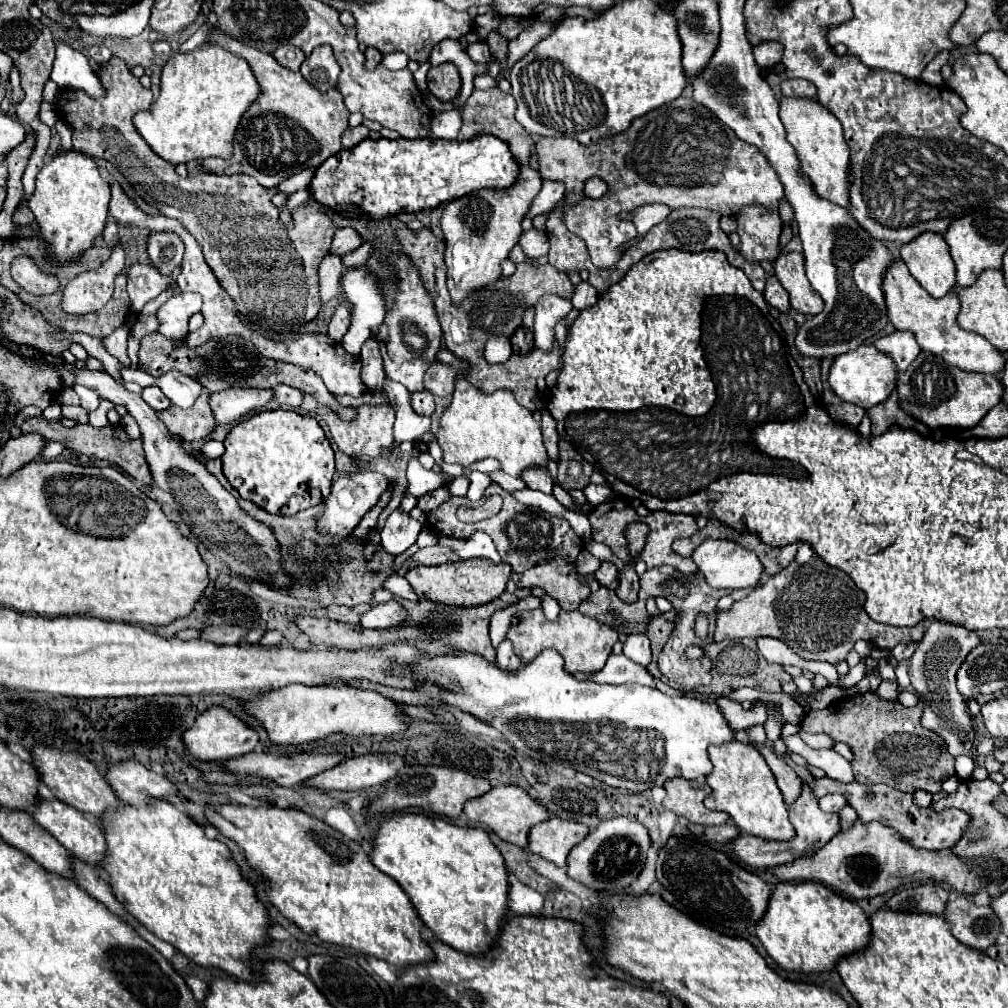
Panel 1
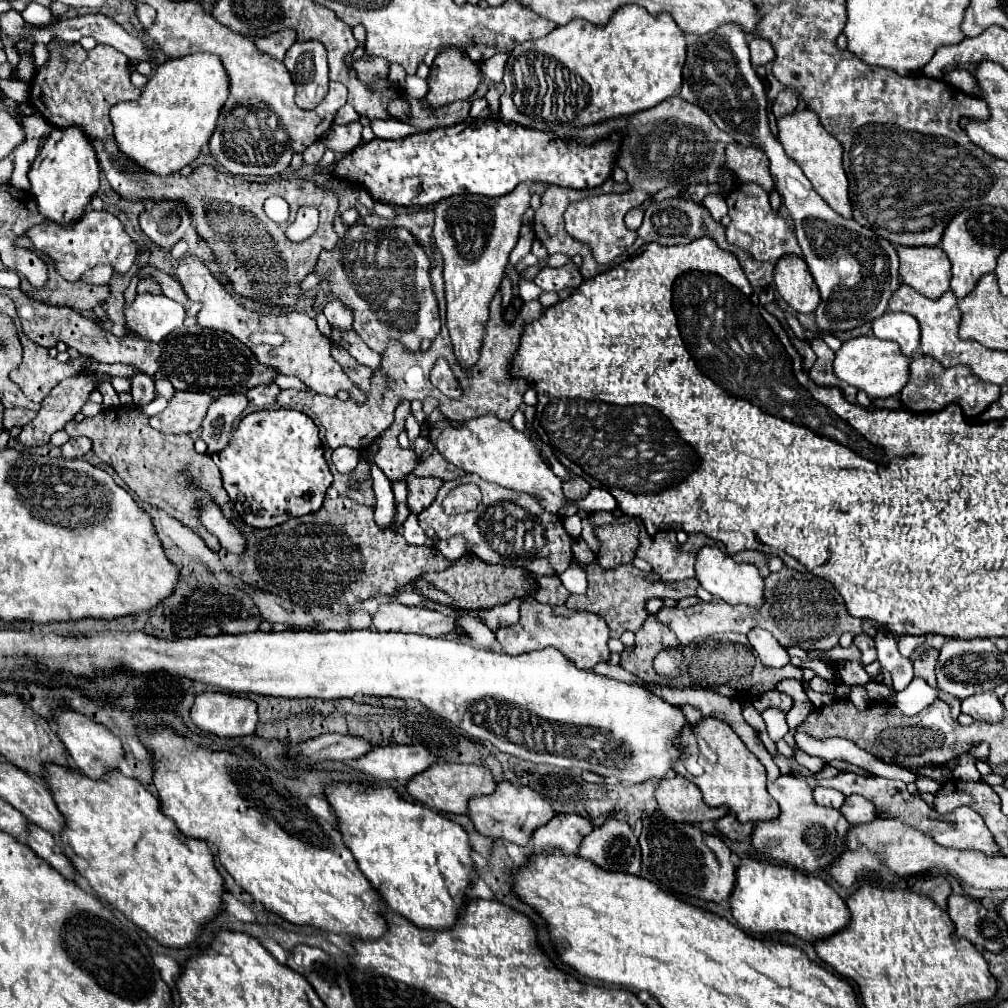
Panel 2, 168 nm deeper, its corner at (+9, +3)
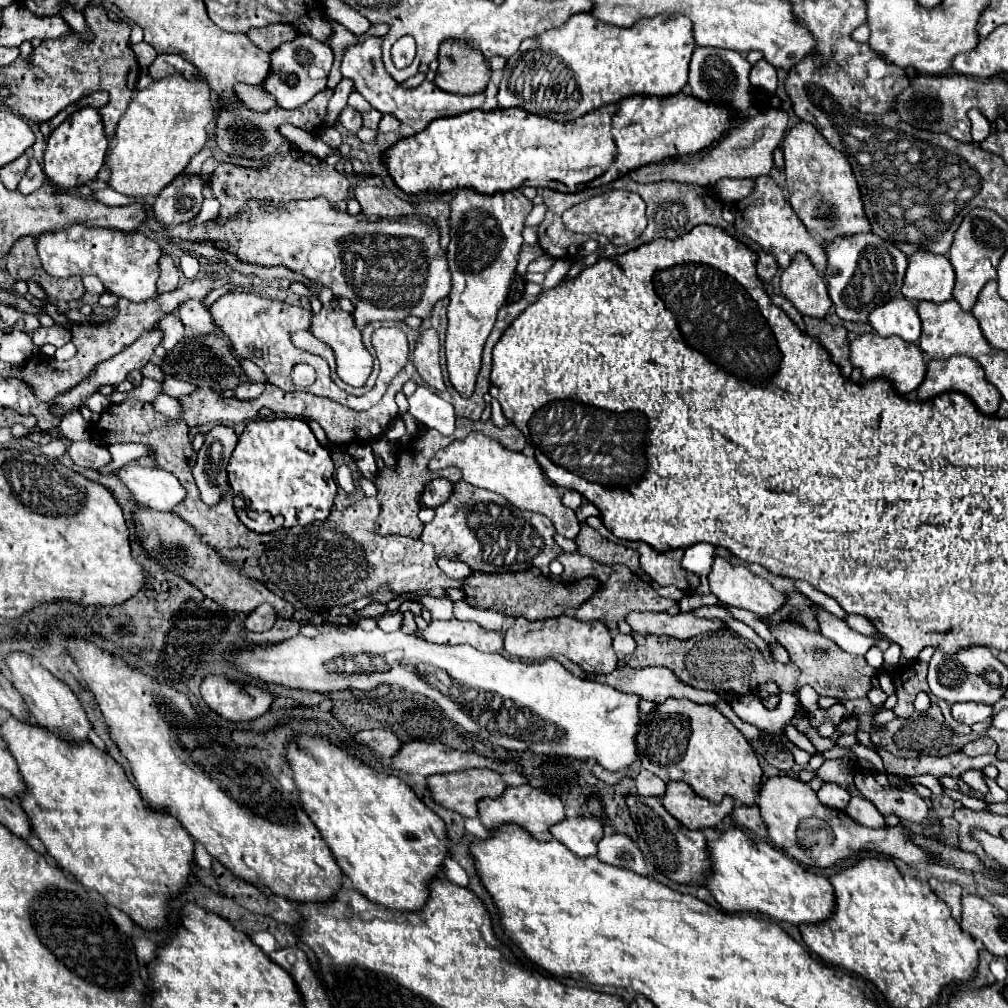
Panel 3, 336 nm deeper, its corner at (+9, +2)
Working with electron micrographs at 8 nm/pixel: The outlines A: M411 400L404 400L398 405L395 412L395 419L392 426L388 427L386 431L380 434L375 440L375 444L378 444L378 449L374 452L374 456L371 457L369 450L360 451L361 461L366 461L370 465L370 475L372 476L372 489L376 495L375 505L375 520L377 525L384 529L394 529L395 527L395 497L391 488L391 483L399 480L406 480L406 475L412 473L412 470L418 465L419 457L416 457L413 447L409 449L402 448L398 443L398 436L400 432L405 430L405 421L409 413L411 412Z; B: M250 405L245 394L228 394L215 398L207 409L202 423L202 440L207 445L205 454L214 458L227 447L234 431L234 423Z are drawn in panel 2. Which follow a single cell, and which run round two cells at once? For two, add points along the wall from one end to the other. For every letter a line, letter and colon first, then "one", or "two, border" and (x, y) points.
A: two, border (372, 457), (372, 461), (391, 482)
B: one

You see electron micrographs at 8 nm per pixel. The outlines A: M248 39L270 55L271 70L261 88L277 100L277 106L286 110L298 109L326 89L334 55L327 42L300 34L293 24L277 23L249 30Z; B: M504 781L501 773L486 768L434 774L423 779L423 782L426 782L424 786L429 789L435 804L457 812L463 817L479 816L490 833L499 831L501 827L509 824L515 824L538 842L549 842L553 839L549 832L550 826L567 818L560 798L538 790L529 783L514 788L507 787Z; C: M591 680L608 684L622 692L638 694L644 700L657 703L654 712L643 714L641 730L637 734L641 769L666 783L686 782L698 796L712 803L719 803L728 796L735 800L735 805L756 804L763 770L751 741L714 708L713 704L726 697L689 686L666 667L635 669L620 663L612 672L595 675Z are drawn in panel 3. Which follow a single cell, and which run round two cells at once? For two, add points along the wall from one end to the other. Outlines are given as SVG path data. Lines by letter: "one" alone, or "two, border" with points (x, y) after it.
A: two, border (298, 32), (291, 40), (280, 44), (269, 54)
B: two, border (506, 786), (495, 797), (483, 797), (476, 804), (477, 815)
C: two, border (657, 704), (669, 698), (687, 698), (698, 704), (708, 703), (712, 705)

